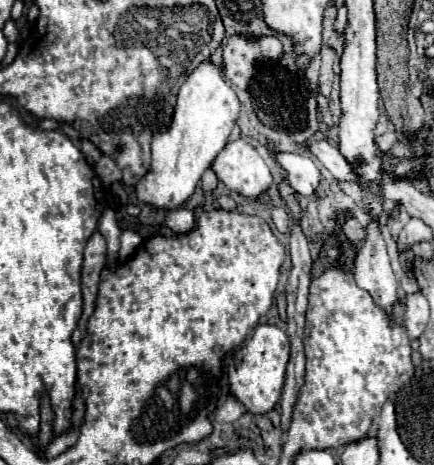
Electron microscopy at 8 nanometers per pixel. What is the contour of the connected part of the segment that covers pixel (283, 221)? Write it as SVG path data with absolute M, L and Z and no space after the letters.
M280 206L280 208L272 208L272 220L274 220L276 228L278 228L282 234L286 234L286 232L288 232L290 216L288 216L288 212L286 212L286 208L284 208L284 206Z

